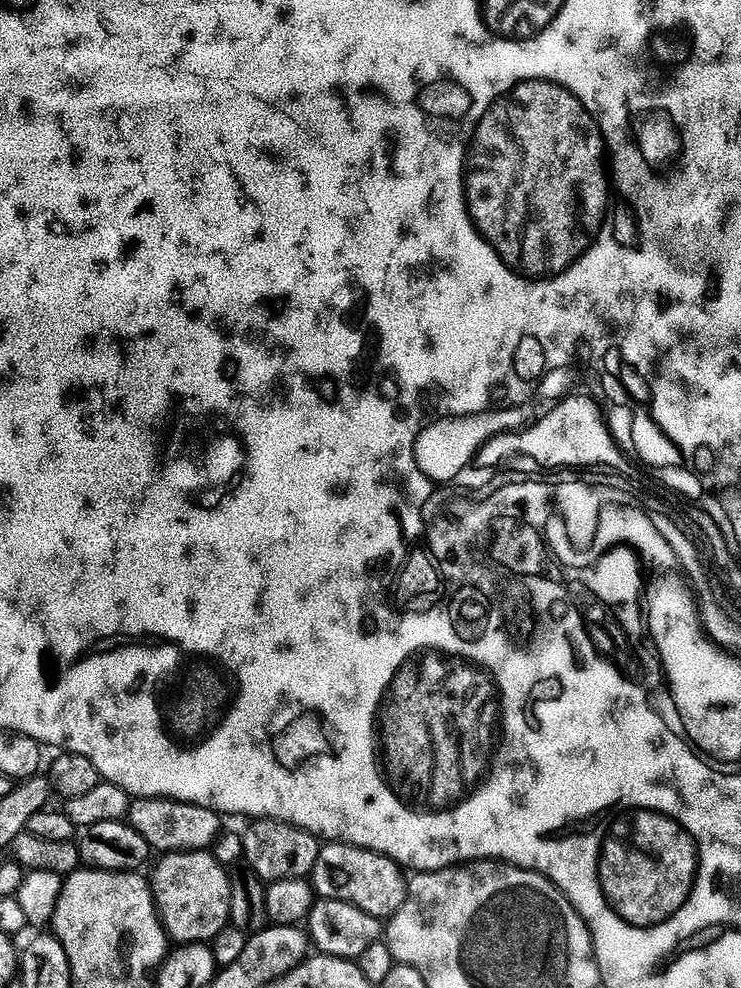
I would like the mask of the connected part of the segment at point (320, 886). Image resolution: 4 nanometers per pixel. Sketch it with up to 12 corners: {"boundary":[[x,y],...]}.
{"boundary":[[343,842],[321,847],[310,877],[320,900],[390,918],[405,869]]}

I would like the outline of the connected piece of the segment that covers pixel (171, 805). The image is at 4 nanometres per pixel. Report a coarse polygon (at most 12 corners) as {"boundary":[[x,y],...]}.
{"boundary":[[141,796],[127,823],[160,854],[208,850],[210,808]]}

